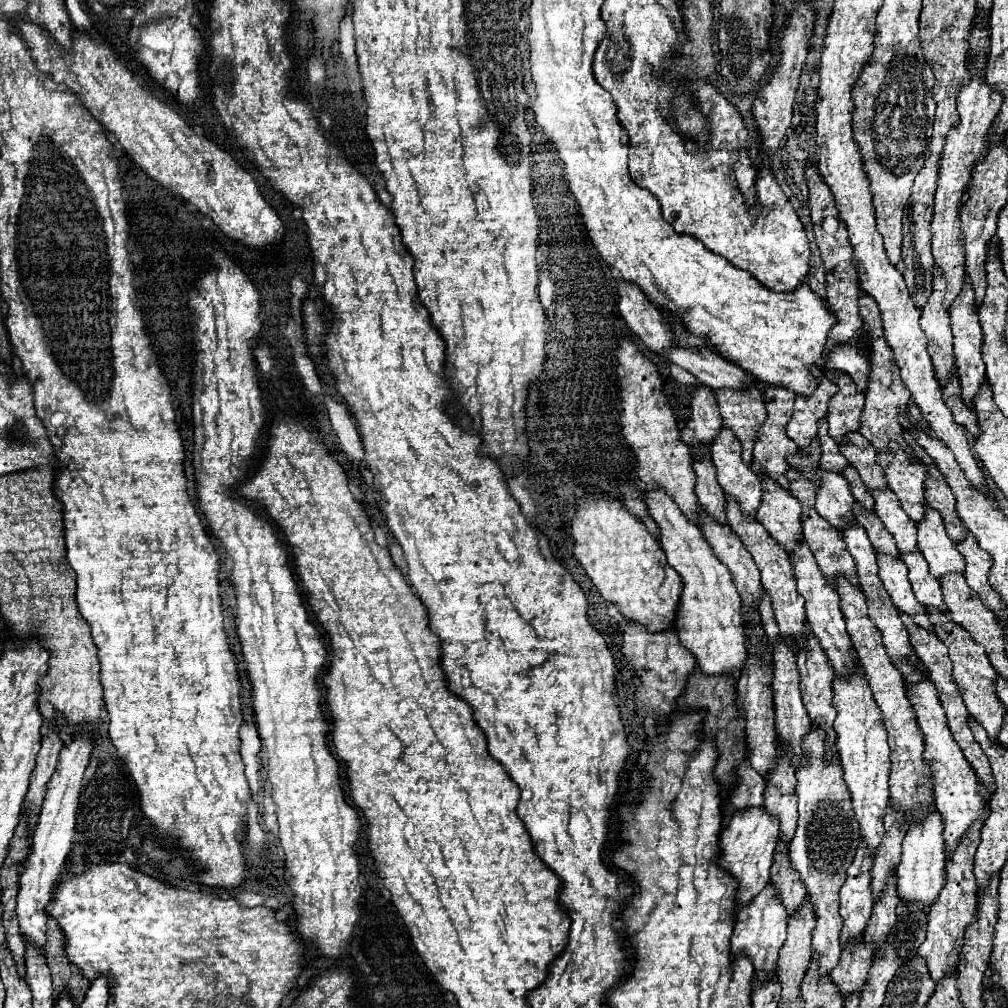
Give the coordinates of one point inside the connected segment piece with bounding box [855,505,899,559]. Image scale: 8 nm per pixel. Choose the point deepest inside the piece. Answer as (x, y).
(881, 539)

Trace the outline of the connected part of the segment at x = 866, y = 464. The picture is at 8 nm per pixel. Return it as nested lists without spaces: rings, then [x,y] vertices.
[[[851,433],[849,439],[851,439],[849,443],[841,445],[841,453],[857,469],[861,481],[869,489],[887,489],[885,473],[875,459],[877,457],[875,447],[861,433]]]

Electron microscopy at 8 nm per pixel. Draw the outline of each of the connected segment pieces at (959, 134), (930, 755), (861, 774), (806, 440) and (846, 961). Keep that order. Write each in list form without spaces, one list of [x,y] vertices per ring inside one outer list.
[[[973,75],[967,85],[959,91],[957,97],[957,111],[959,111],[959,123],[951,127],[947,135],[947,143],[943,147],[943,157],[941,157],[941,169],[939,169],[939,183],[937,183],[937,193],[935,193],[935,207],[933,207],[933,257],[939,269],[943,269],[943,277],[947,281],[947,291],[943,305],[949,309],[949,305],[955,301],[959,295],[965,277],[963,277],[963,245],[959,241],[959,209],[963,207],[963,193],[971,185],[971,173],[975,163],[987,153],[989,143],[987,135],[989,129],[1003,105],[1003,95],[993,89],[985,81],[985,77]]]
[[[921,681],[919,685],[907,687],[909,699],[913,703],[913,709],[917,713],[917,723],[921,731],[925,733],[925,759],[933,765],[933,777],[935,777],[935,805],[943,819],[943,839],[945,839],[945,855],[947,859],[953,855],[957,845],[961,843],[961,837],[967,833],[969,825],[985,815],[987,803],[983,793],[979,791],[979,779],[971,767],[971,763],[965,759],[963,751],[955,743],[949,725],[945,709],[939,701],[937,689],[931,685],[931,681]]]
[[[855,667],[855,677],[851,681],[835,681],[835,707],[837,707],[837,719],[835,719],[835,731],[837,731],[837,749],[839,749],[839,761],[843,767],[843,777],[847,783],[847,789],[851,793],[851,803],[855,817],[859,821],[861,839],[871,853],[871,857],[877,855],[877,849],[883,841],[885,827],[883,817],[887,811],[889,801],[889,777],[887,777],[887,733],[883,733],[883,725],[879,721],[879,709],[875,709],[875,701],[871,697],[871,689],[867,685],[867,679],[863,677],[861,667]]]
[[[811,369],[819,377],[819,387],[809,397],[797,397],[793,417],[787,425],[787,433],[799,445],[799,449],[809,449],[811,443],[817,441],[819,421],[827,417],[829,399],[837,393],[837,385],[833,381],[829,381],[819,369]]]
[[[859,941],[855,949],[845,949],[839,963],[831,971],[831,981],[837,985],[843,999],[853,993],[861,993],[867,985],[867,975],[871,969],[871,949]]]

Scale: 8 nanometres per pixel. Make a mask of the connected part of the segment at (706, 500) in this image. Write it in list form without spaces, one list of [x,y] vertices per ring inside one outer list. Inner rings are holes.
[[[707,453],[701,461],[693,461],[693,469],[697,473],[697,485],[695,493],[699,499],[699,505],[707,511],[709,517],[713,517],[719,525],[729,525],[725,515],[725,495],[717,483],[715,467],[711,463],[711,455]]]

